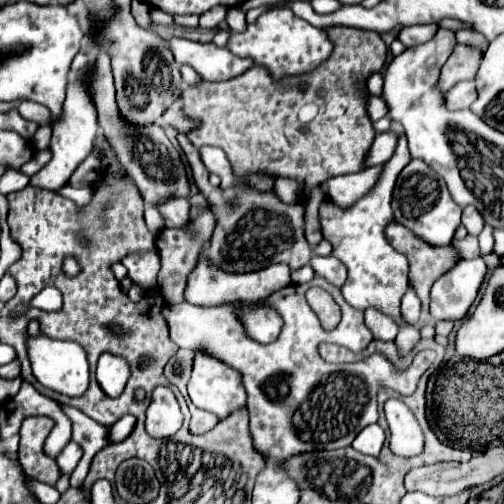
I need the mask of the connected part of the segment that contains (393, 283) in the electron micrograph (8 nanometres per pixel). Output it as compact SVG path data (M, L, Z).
M400 135L396 153L386 163L384 173L380 175L378 183L352 209L342 211L332 201L322 203L322 207L320 207L324 239L328 239L334 245L332 255L338 257L348 267L348 279L342 287L342 295L344 295L346 303L360 311L364 311L368 307L376 307L376 309L384 311L386 315L390 315L400 327L400 333L396 337L400 357L408 355L418 345L420 333L418 333L418 329L404 325L404 321L400 317L400 299L408 289L408 259L406 259L406 255L402 255L394 247L390 247L390 243L384 237L384 229L394 219L392 209L390 209L392 189L394 189L396 177L408 165L408 161L410 161L410 155L406 149L406 137Z

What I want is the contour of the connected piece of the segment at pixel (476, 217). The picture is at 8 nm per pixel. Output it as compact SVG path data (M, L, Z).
M464 207L462 211L462 225L468 229L470 235L480 235L482 227L484 227L484 217L476 211L476 207Z

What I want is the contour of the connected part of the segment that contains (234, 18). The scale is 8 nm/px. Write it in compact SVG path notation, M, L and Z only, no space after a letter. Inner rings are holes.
M229 8L226 16L226 22L229 27L236 32L243 32L246 29L246 16L240 8Z

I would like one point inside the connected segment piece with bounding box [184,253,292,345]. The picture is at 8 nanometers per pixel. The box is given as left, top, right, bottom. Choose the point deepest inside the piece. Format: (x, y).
(207, 285)

